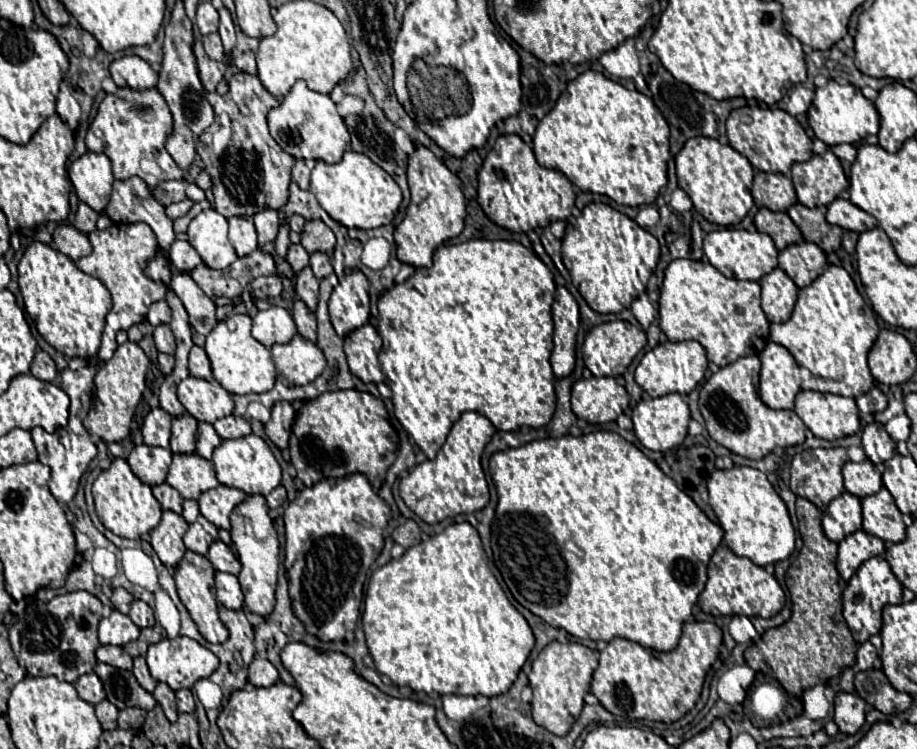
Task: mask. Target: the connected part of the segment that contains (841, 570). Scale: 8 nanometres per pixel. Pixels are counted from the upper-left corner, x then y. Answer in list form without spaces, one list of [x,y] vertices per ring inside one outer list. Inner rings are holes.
[[[858,530],[858,532],[846,536],[838,544],[838,560],[836,560],[838,574],[844,580],[850,580],[862,562],[866,562],[874,556],[882,556],[884,552],[886,552],[886,546],[880,538],[870,536],[864,530]]]

